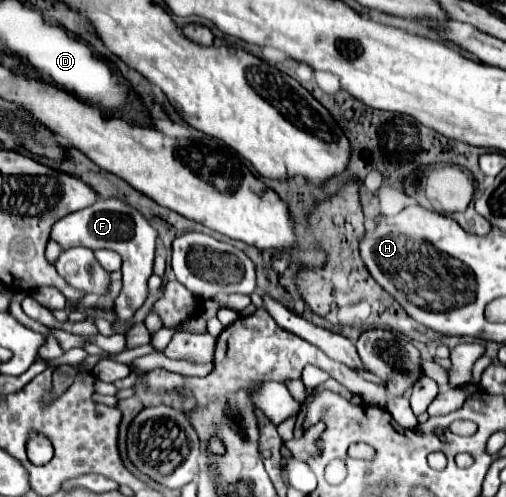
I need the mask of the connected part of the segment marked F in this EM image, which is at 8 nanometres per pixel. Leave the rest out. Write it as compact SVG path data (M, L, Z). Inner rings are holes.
M97 199L91 207L75 211L51 227L49 239L59 243L61 249L87 247L87 249L113 249L123 257L123 287L115 299L115 313L121 321L133 317L133 313L147 299L147 281L153 275L153 253L157 243L157 231L147 219L129 203L119 199Z

